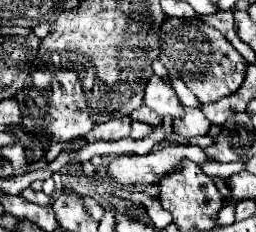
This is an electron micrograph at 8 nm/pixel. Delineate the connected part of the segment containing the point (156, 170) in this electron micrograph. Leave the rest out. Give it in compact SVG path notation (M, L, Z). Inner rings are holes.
M166 145L166 149L156 149L156 153L148 153L144 157L124 155L112 159L108 175L118 187L132 189L138 185L138 191L144 191L144 187L156 183L158 179L182 171L184 159L194 161L196 165L212 161L204 149L196 145Z

